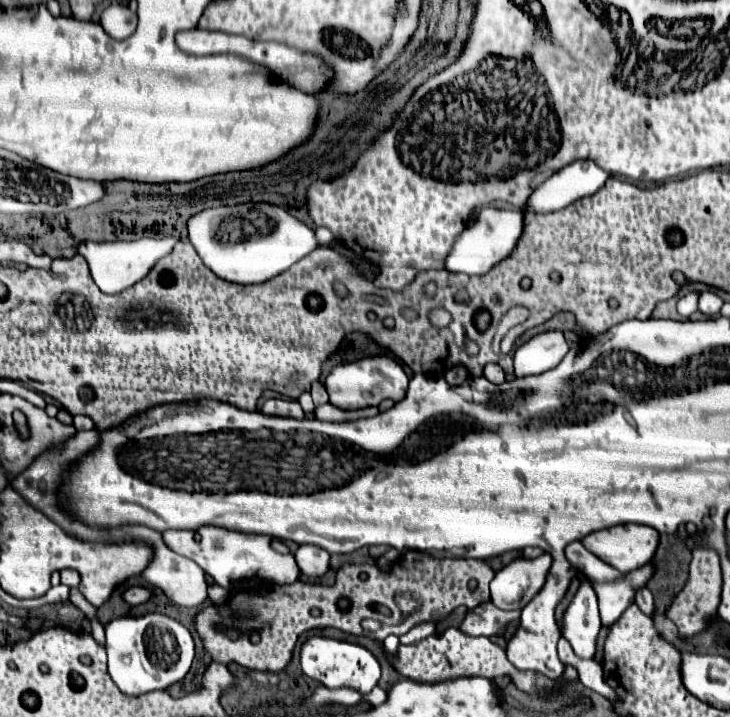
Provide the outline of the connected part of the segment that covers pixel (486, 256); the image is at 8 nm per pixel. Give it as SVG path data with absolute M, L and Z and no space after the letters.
M485 206L475 222L463 230L453 246L445 266L449 272L463 272L463 274L487 274L497 262L505 260L523 232L523 214L515 210L499 210L493 206Z

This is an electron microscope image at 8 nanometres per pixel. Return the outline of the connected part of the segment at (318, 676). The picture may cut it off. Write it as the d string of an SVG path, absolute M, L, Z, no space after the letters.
M309 636L300 652L301 670L305 676L321 682L323 686L335 690L335 688L353 688L357 692L361 692L363 696L369 694L379 678L381 678L381 666L377 662L377 658L363 646L359 644L351 644L351 642L343 642L343 640L333 640L333 638L325 638L325 636Z

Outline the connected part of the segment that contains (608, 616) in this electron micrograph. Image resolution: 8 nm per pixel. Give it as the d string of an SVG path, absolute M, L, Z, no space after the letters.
M645 564L635 572L629 572L623 580L615 582L593 582L599 598L599 612L602 626L611 626L619 616L633 604L633 592L645 586L653 574L653 564Z

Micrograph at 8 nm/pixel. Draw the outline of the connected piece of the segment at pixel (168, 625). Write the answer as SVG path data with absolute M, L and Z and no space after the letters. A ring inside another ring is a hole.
M165 614L145 616L119 616L105 624L109 674L123 694L145 694L183 680L193 662L193 636L177 620ZM121 656L129 656L129 662L121 662Z

